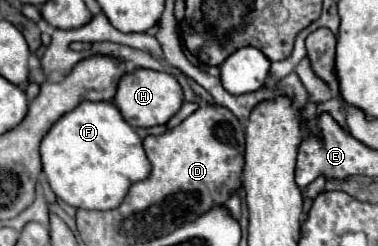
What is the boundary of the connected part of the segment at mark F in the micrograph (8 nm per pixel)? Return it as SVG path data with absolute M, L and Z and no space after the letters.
M83 101L65 113L43 137L41 161L53 193L81 209L115 209L131 183L145 179L151 171L141 137L109 101Z

